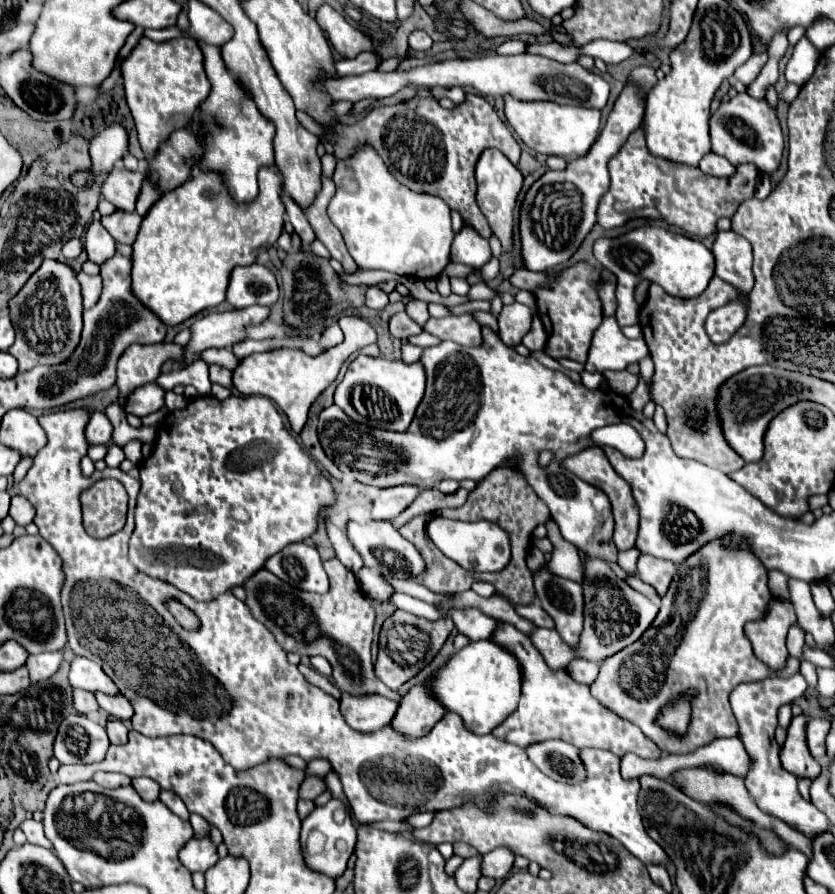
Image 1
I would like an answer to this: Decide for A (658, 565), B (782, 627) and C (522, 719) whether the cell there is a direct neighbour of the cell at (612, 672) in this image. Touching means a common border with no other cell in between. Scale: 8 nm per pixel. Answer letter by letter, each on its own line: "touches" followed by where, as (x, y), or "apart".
A: touches (668, 588)
B: touches (751, 643)
C: touches (626, 719)

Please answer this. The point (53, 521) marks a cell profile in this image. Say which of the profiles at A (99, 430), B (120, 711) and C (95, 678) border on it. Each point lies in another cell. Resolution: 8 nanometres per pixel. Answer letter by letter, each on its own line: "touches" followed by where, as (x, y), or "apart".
A: touches (84, 429)
B: touches (129, 702)
C: touches (102, 669)

